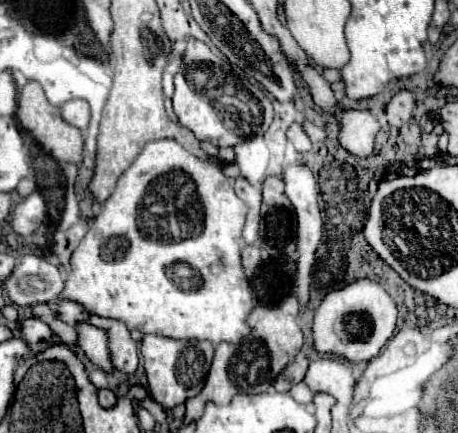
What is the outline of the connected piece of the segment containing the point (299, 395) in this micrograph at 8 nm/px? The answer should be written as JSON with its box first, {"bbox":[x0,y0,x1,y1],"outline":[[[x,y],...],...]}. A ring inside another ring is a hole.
{"bbox":[290,383,312,405],"outline":[[[304,383],[294,385],[294,387],[292,387],[292,391],[290,391],[290,395],[292,395],[298,403],[304,403],[304,405],[308,405],[308,403],[312,401],[312,391],[310,391]]]}

